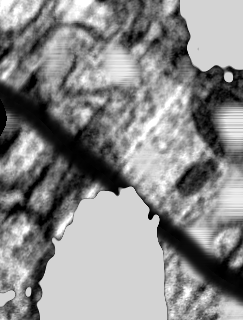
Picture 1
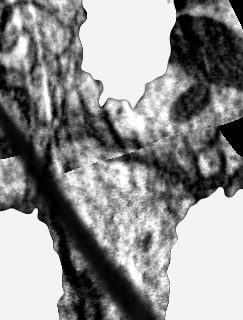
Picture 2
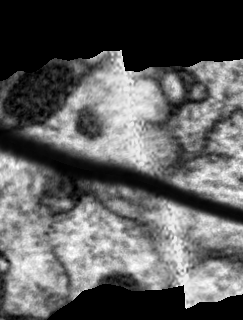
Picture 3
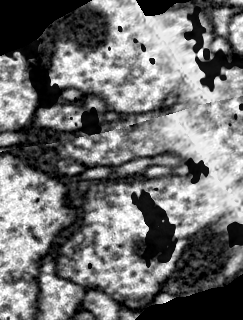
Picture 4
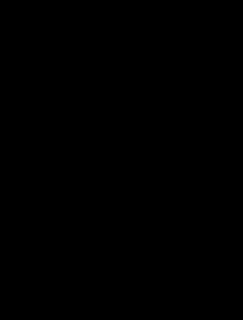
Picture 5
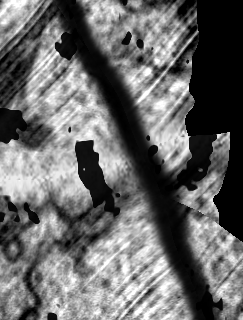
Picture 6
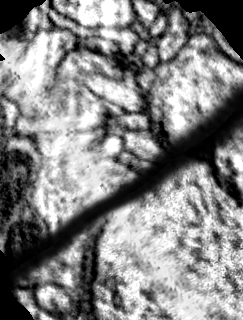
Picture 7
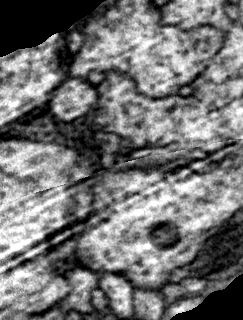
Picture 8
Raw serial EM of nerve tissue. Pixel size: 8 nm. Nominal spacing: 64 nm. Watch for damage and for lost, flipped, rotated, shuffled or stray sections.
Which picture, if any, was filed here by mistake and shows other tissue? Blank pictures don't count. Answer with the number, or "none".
none

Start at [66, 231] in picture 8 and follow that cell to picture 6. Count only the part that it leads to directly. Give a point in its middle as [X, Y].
[90, 229]

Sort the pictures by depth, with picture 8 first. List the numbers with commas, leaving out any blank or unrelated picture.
8, 6, 4, 3, 1, 7, 2

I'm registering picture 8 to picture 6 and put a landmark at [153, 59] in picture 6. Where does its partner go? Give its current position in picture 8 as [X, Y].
[178, 20]

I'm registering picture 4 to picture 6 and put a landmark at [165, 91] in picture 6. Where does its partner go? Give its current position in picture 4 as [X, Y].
[119, 39]

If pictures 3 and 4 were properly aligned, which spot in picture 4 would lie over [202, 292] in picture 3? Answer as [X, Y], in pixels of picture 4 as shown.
[19, 93]

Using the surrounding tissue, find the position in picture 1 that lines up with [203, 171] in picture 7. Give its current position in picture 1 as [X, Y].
[54, 224]

